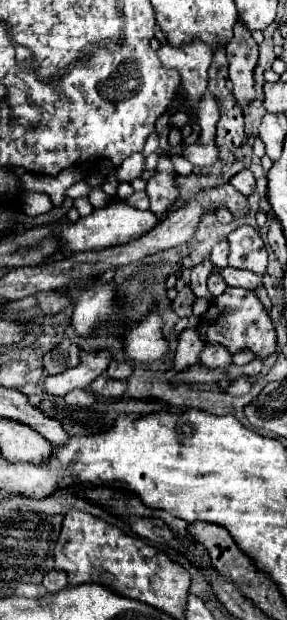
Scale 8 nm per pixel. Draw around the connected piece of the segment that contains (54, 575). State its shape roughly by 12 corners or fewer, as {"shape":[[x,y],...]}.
{"shape":[[50,570],[42,580],[48,592],[68,586],[64,570]]}

